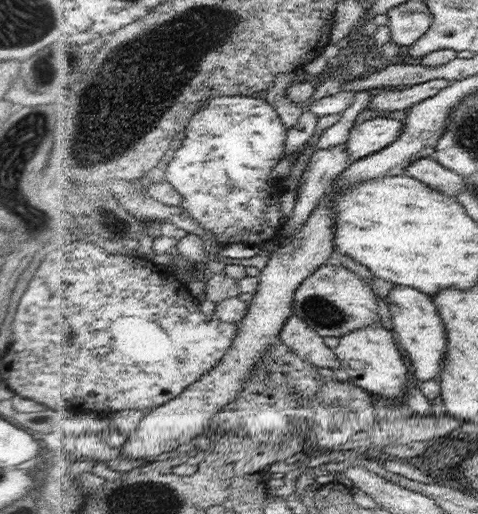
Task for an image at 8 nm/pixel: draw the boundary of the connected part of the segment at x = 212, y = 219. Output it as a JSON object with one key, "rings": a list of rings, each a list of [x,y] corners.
{"rings":[[[223,96],[217,99],[209,100],[194,116],[188,125],[186,132],[188,133],[187,139],[183,147],[177,152],[175,159],[172,160],[167,172],[167,180],[169,180],[184,197],[182,206],[189,211],[190,216],[197,222],[201,223],[205,229],[211,231],[217,237],[217,243],[234,244],[244,243],[251,246],[263,246],[265,244],[272,244],[274,241],[282,241],[284,239],[283,229],[285,226],[281,224],[283,219],[283,182],[272,180],[273,171],[275,167],[281,163],[281,157],[285,155],[285,147],[287,147],[287,130],[283,118],[279,115],[277,109],[267,97],[262,96]]]}

